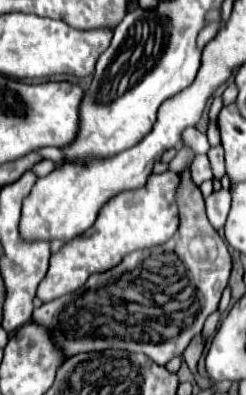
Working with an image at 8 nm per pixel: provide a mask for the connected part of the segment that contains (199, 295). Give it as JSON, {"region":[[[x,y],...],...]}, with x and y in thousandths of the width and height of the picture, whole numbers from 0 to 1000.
{"region":[[[764,423],[732,438],[732,458],[732,570],[691,610],[545,635],[463,681],[382,691],[317,742],[276,742],[138,782],[130,813],[187,823],[220,843],[220,863],[268,884],[268,904],[415,884],[504,884],[593,894],[642,924],[675,924],[764,878],[821,838],[837,803],[886,782],[935,701],[935,641],[829,539],[829,499],[805,468],[789,468]]]}

